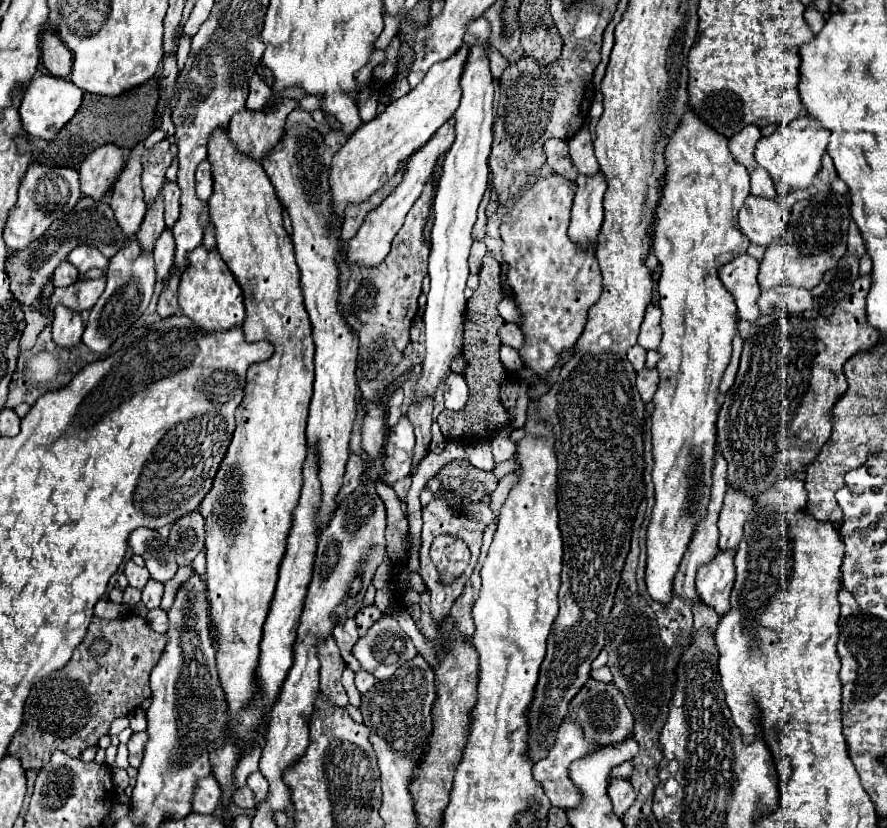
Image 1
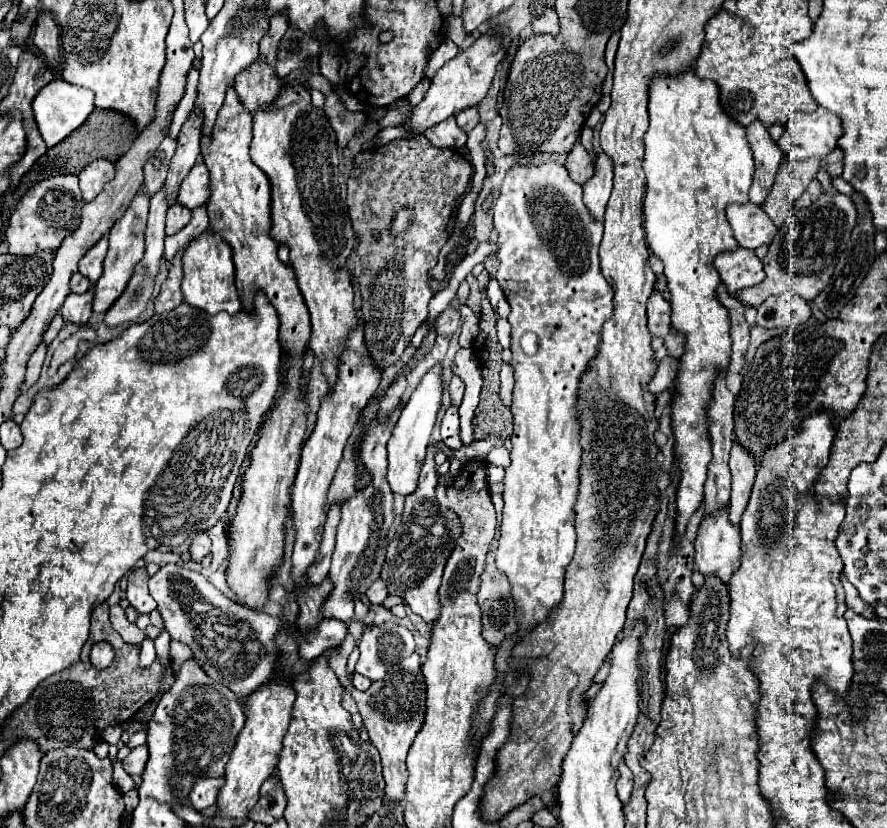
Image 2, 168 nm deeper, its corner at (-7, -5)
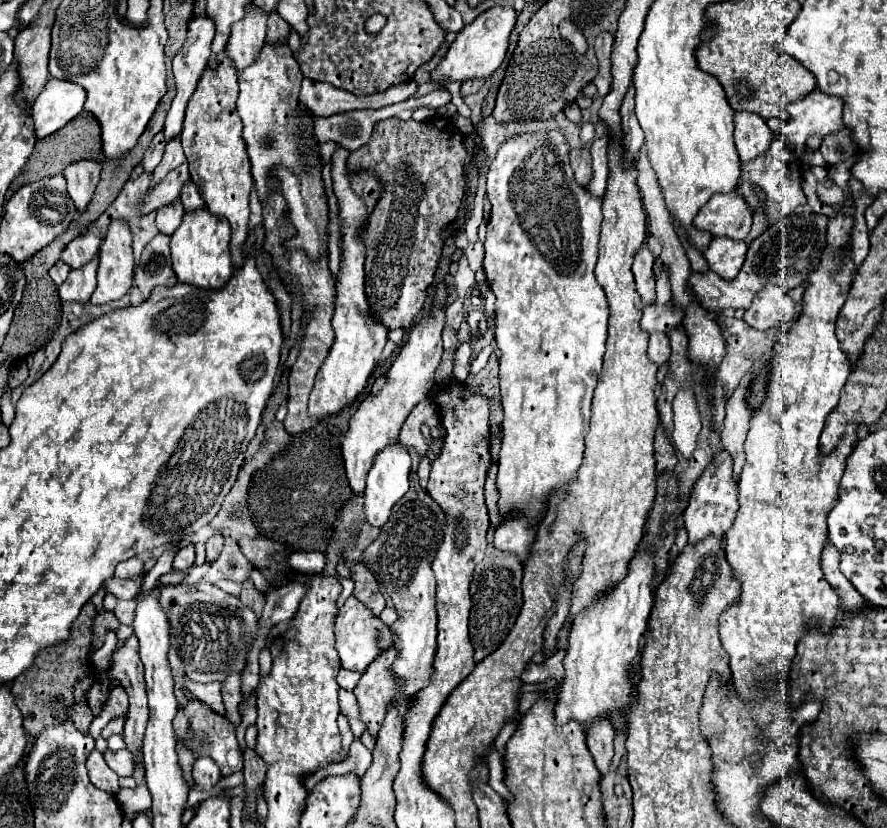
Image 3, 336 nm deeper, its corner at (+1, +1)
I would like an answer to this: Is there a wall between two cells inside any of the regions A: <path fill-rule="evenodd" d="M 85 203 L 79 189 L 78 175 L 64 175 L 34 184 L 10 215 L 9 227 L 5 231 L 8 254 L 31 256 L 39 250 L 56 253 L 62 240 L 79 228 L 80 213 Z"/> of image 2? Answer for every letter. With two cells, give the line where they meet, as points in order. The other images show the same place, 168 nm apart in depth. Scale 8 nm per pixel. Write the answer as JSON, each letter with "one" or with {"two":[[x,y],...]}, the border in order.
{"A":"one"}

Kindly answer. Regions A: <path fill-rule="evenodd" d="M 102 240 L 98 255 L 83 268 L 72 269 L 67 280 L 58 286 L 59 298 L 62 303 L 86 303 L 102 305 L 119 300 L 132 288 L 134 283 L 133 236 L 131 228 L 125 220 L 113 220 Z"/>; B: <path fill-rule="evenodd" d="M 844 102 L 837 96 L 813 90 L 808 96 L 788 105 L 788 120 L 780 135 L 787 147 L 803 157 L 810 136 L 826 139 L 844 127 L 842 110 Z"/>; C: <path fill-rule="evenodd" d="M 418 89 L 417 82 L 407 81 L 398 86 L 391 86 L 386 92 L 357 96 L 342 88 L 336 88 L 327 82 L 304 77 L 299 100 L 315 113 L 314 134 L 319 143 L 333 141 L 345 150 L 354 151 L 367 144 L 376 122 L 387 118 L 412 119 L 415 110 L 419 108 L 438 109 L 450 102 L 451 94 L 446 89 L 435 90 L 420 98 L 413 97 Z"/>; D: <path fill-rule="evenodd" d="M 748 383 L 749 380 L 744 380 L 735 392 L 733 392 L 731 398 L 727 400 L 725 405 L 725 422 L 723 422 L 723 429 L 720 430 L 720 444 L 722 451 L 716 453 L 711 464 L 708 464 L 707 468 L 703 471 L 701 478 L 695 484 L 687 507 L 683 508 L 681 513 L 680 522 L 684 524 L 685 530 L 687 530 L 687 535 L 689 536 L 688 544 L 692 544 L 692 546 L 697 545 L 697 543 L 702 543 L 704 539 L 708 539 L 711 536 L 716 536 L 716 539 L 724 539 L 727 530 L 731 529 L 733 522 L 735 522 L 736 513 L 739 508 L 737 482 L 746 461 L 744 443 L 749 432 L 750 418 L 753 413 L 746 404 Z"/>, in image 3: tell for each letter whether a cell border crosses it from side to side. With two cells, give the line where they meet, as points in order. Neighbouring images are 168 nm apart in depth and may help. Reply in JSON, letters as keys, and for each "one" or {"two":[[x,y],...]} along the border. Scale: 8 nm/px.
{"A":{"two":[[98,255],[95,272],[96,285],[90,295],[90,301]]},"B":"one","C":{"two":[[412,97],[380,108],[353,109],[340,111],[328,116],[316,117]]},"D":{"two":[[722,451],[724,450],[732,459],[732,477],[737,481]]}}

